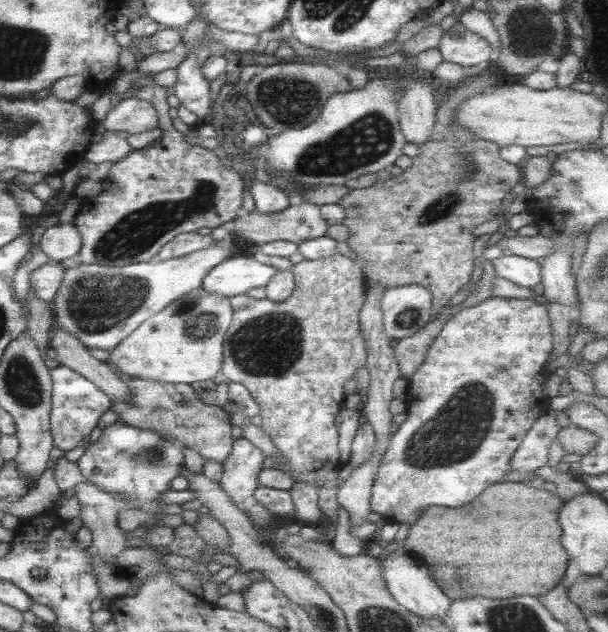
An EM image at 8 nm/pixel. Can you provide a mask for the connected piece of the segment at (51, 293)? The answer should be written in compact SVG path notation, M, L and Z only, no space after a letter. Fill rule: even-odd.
M47 262L31 272L31 287L41 300L50 302L62 287L65 273L66 268L60 263Z

